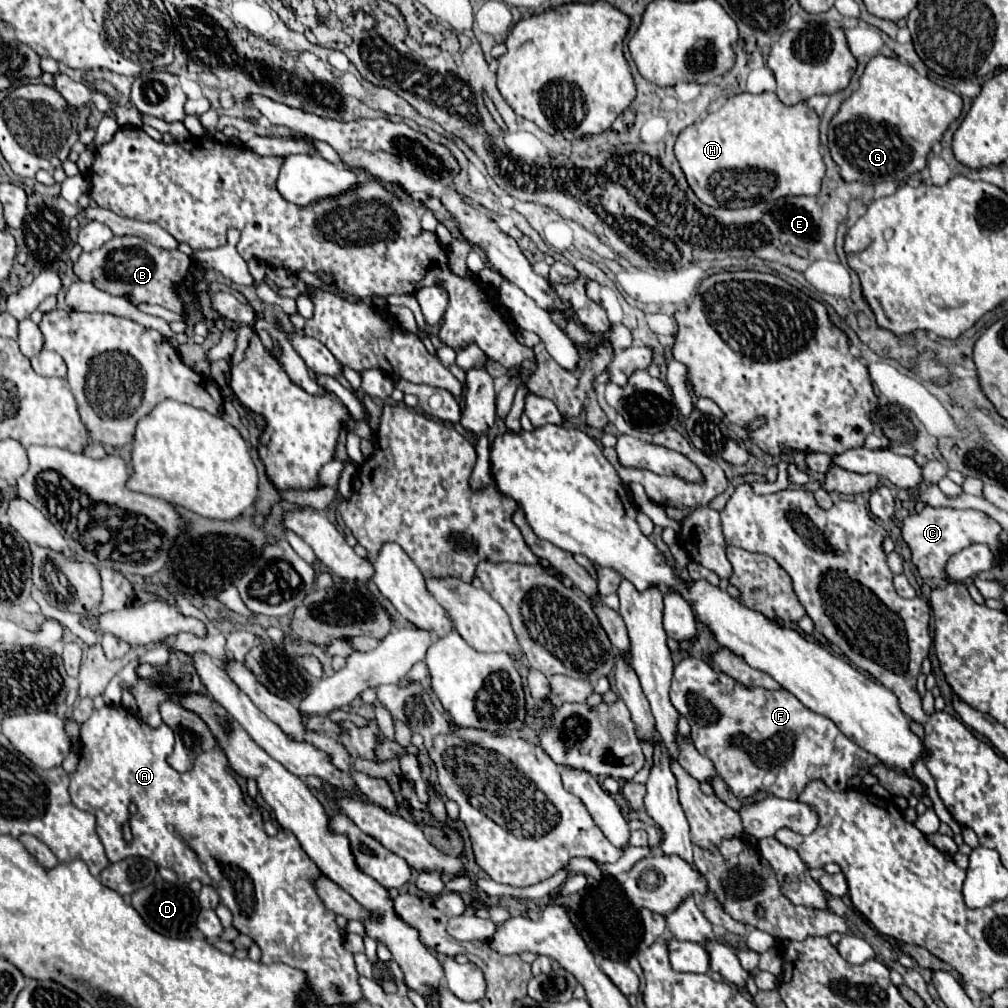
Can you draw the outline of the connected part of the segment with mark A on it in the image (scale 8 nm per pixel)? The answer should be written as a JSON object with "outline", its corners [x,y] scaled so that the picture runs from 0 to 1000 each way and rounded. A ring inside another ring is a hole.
{"outline":[[[107,699],[93,705],[89,713],[81,717],[79,739],[79,755],[75,765],[67,769],[69,791],[77,803],[95,811],[95,826],[111,856],[139,848],[155,854],[157,860],[171,862],[181,878],[187,878],[190,872],[210,878],[216,884],[220,898],[224,898],[232,908],[232,920],[256,936],[260,955],[284,955],[302,961],[308,979],[315,985],[317,995],[321,997],[353,995],[359,991],[357,977],[353,977],[355,963],[351,959],[351,947],[341,941],[339,924],[331,914],[333,906],[323,902],[313,886],[317,862],[302,846],[288,824],[278,822],[274,830],[264,828],[258,805],[242,795],[238,779],[226,765],[222,747],[216,743],[204,745],[194,751],[190,765],[177,767],[165,757],[165,751],[173,743],[173,727],[167,719],[161,717],[157,723],[151,723],[123,701]],[[129,799],[135,801],[133,807],[129,807]],[[123,813],[129,816],[131,836],[125,836],[121,830]]]}

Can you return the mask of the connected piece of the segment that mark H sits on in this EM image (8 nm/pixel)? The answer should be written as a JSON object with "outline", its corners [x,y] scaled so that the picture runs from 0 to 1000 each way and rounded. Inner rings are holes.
{"outline":[[[766,90],[754,94],[734,92],[724,96],[698,120],[681,126],[671,140],[669,152],[687,189],[704,205],[732,207],[780,193],[812,193],[813,180],[817,176],[817,160],[813,154],[813,116],[800,102],[778,104]]]}

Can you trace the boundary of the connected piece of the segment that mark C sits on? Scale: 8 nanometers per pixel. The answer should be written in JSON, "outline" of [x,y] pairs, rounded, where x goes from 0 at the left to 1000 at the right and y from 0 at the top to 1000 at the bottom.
{"outline":[[[917,503],[913,509],[901,511],[895,521],[895,533],[905,545],[905,559],[911,563],[917,574],[935,572],[935,563],[938,561],[940,553],[966,539],[980,541],[986,553],[994,555],[994,541],[990,535],[992,527],[994,523],[984,513],[980,513],[976,507],[966,507],[966,505],[948,507],[948,505]]]}

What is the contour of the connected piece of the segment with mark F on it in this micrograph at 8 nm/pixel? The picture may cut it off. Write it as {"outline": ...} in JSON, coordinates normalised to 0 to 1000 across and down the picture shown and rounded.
{"outline":[[[683,652],[669,662],[665,693],[671,705],[683,713],[692,747],[706,755],[710,767],[722,777],[732,793],[740,793],[750,785],[764,785],[774,793],[790,793],[808,773],[815,773],[825,785],[837,785],[841,773],[847,771],[855,761],[871,757],[869,751],[835,729],[821,711],[804,705],[780,684],[742,684],[720,668],[710,668],[694,654]]]}

